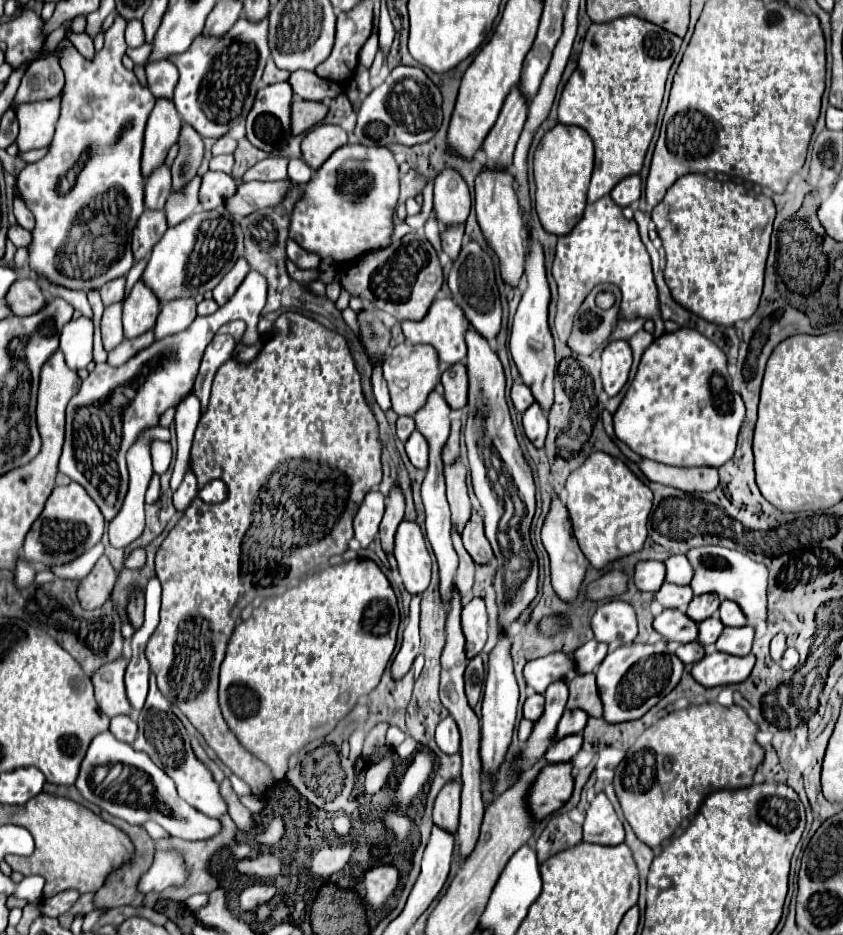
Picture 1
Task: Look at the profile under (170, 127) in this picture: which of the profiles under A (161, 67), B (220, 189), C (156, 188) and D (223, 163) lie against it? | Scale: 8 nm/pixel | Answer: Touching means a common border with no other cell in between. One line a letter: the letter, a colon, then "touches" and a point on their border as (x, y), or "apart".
A: touches (164, 97)
B: apart
C: touches (153, 169)
D: apart

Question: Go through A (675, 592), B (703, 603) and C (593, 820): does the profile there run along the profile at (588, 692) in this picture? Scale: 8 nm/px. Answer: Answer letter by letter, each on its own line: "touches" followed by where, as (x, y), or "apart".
A: apart
B: apart
C: apart

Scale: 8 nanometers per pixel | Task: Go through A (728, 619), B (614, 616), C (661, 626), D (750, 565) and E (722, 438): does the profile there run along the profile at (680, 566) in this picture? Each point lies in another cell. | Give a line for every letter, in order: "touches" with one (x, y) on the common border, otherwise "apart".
A: apart
B: apart
C: apart
D: touches (692, 567)
E: apart

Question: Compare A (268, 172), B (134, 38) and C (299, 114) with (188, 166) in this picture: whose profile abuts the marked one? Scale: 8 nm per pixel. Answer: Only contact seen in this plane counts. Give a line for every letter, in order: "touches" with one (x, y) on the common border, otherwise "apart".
A: apart
B: apart
C: apart

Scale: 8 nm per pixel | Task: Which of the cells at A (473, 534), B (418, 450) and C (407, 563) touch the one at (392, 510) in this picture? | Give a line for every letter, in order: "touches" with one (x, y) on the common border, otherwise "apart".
A: apart
B: apart
C: touches (394, 536)

